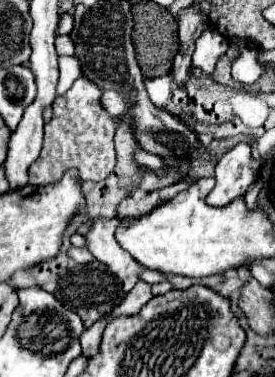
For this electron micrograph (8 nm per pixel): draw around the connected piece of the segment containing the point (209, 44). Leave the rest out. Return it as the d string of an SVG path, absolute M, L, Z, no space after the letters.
M210 26L196 40L196 50L194 50L194 56L192 56L192 66L200 68L204 74L212 74L214 66L226 54L226 50L228 50L228 40L222 38L222 34L218 34L218 30L214 30Z

